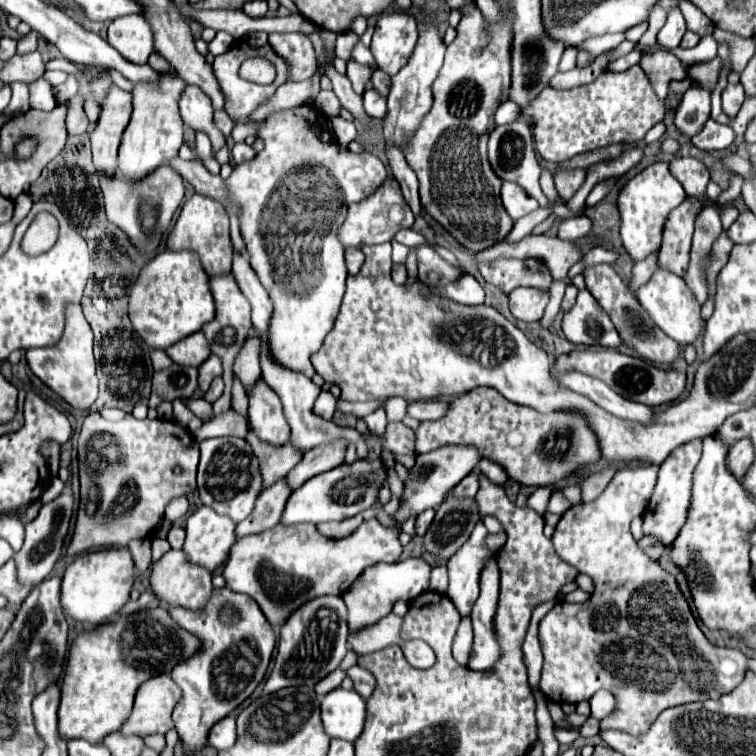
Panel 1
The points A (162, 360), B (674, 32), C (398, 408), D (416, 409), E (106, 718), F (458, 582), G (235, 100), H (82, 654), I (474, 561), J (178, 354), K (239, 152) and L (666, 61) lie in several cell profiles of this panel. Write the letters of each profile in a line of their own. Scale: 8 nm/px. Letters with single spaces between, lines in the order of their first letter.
A
B
C
D
E H
F I
G
J
K
L

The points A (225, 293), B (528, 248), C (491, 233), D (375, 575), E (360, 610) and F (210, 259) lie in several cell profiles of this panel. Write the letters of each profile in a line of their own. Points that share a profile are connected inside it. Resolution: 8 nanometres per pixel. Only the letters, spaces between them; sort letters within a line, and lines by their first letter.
A
B
C
D E
F

